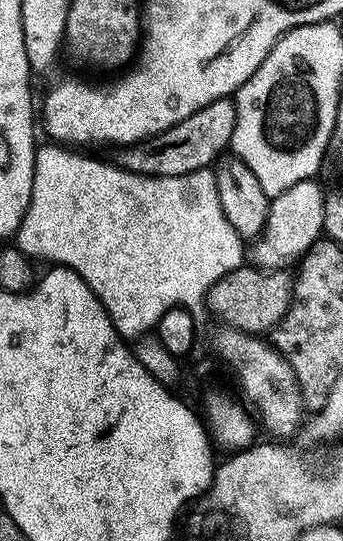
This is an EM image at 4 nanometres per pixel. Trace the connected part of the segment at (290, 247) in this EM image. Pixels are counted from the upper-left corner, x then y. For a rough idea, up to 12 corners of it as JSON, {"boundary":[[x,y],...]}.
{"boundary":[[310,178],[271,198],[250,253],[261,270],[295,266],[325,221]]}

